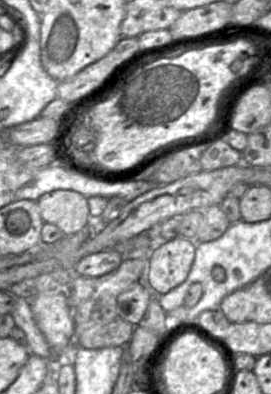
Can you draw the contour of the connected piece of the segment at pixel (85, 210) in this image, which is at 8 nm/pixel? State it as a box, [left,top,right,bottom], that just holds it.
[37,190,91,236]

